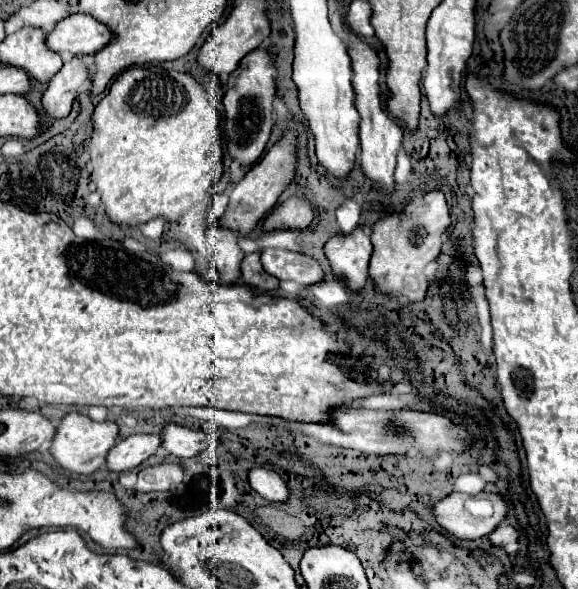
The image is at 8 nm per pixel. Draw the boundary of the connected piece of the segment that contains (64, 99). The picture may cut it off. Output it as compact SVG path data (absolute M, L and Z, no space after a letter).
M79 56L69 58L63 68L51 78L43 96L43 110L47 118L61 118L71 112L77 90L89 78L89 70Z

